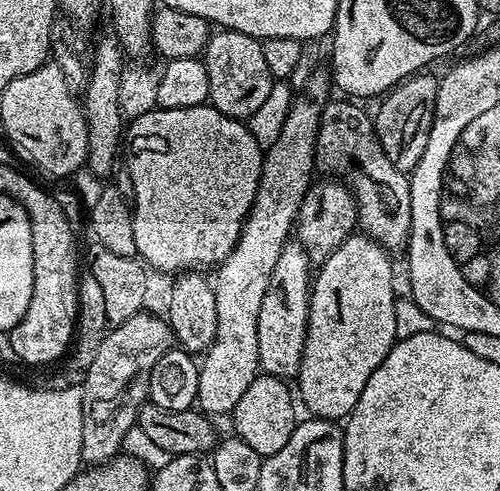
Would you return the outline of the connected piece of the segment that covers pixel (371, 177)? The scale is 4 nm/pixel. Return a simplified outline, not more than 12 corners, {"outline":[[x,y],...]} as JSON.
{"outline":[[350,99],[322,109],[317,172],[350,186],[361,232],[405,250],[410,178]]}

